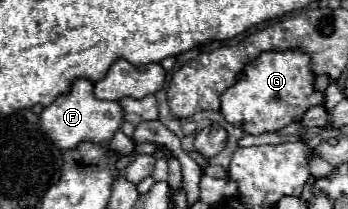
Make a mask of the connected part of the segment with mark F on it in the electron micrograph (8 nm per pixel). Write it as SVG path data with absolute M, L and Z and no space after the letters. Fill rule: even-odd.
M77 78L67 94L55 98L51 106L47 106L41 114L41 126L53 140L53 144L61 150L75 148L83 140L91 142L109 142L113 134L119 130L123 122L123 110L119 102L97 100L93 94L93 82L85 78Z

